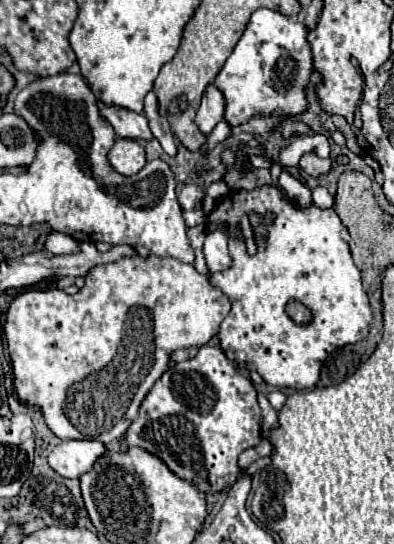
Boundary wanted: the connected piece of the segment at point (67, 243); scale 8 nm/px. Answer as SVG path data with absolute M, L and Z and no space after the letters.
M50 232L48 238L46 238L44 248L50 254L72 254L72 252L78 252L78 242L70 236L60 234L60 232Z

